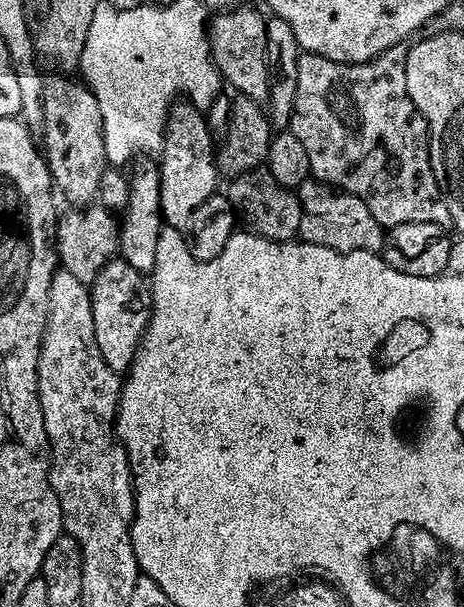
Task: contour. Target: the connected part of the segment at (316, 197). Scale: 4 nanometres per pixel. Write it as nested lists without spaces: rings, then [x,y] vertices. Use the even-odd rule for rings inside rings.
[[[307,180],[297,187],[296,193],[302,205],[298,238],[324,248],[339,250],[342,254],[363,250],[379,253],[384,241],[384,228],[368,212],[368,204],[360,196],[339,190],[337,186],[328,186],[317,180]]]

